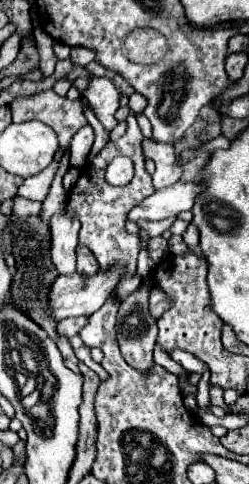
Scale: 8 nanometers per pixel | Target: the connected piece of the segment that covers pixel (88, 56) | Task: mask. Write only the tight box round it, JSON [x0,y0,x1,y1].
[71,48,93,66]

